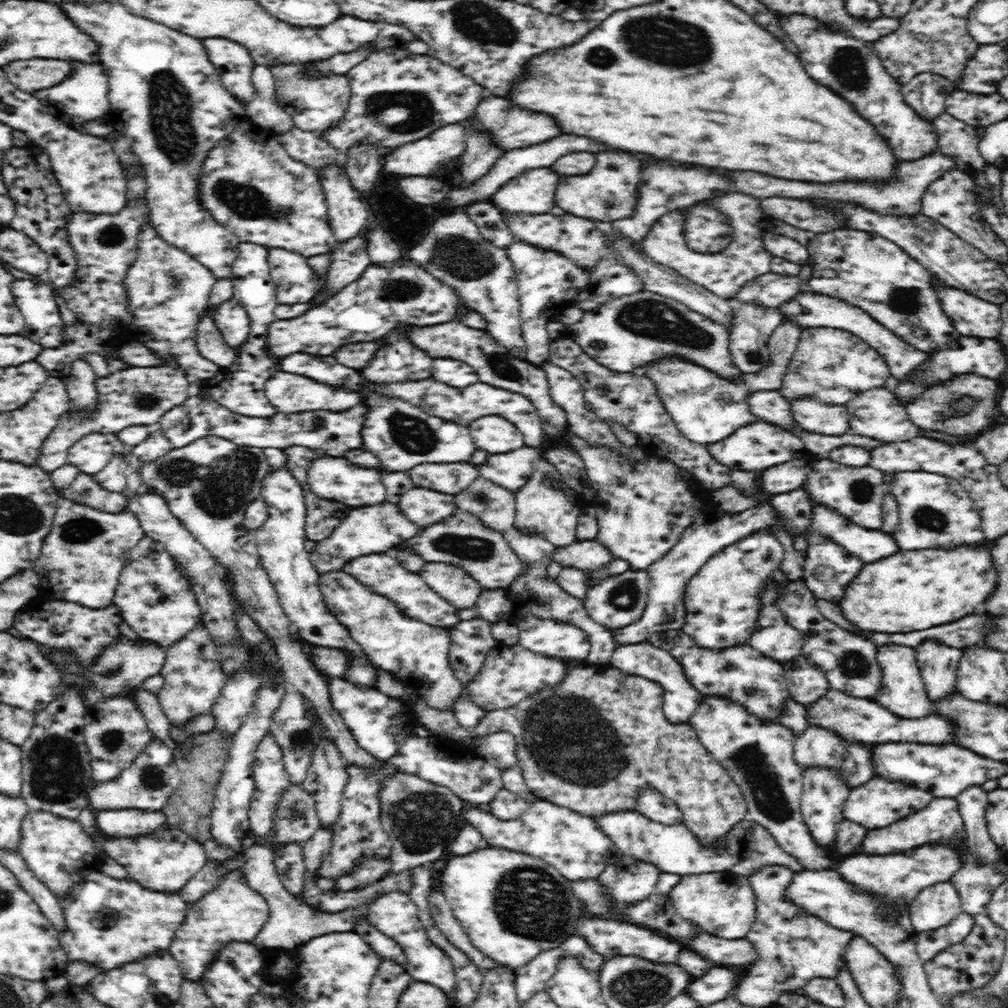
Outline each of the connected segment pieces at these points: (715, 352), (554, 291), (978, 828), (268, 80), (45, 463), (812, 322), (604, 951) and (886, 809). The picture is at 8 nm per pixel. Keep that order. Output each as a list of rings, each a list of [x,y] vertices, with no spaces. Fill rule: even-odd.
[[[642,291],[612,300],[572,324],[563,336],[572,339],[596,363],[616,372],[632,372],[664,358],[680,358],[738,382],[744,372],[732,363],[729,330],[666,296]]]
[[[520,240],[508,245],[507,255],[516,271],[521,332],[526,341],[527,362],[540,366],[548,361],[549,356],[551,339],[546,330],[548,321],[557,318],[560,308],[574,306],[574,301],[569,301],[567,297],[568,288],[579,288],[580,291],[585,289],[589,285],[591,272],[586,272],[584,268],[556,251],[538,248]]]
[[[972,786],[956,796],[955,800],[964,823],[967,847],[974,859],[982,865],[997,865],[1002,860],[1002,848],[992,841],[987,829],[985,812],[988,808],[988,794],[981,786]]]
[[[255,64],[251,76],[257,96],[246,104],[247,119],[271,133],[288,132],[294,123],[275,97],[274,75],[270,67]]]
[[[161,360],[164,364],[156,367],[116,370],[106,377],[98,377],[95,380],[97,405],[89,411],[80,409],[60,416],[55,430],[41,444],[37,465],[51,473],[67,463],[68,449],[84,436],[100,433],[112,437],[124,428],[156,425],[168,410],[180,406],[190,397],[192,379],[174,360]]]
[[[810,291],[808,293],[799,293],[790,303],[782,304],[779,310],[783,313],[784,318],[793,320],[803,330],[806,330],[806,328],[836,328],[859,336],[873,349],[877,350],[886,362],[891,375],[899,380],[912,378],[912,372],[929,360],[928,353],[914,348],[899,336],[882,327],[880,323],[876,323],[876,320],[873,320],[868,313],[860,311],[858,307],[847,304],[840,299]]]
[[[582,918],[582,928],[580,934],[586,938],[586,942],[592,945],[592,949],[598,954],[609,959],[615,956],[640,956],[652,962],[668,962],[668,964],[676,964],[678,956],[680,956],[680,944],[670,942],[654,932],[648,932],[644,928],[638,928],[634,924],[624,924],[624,922],[616,922],[616,920],[598,920],[598,918]]]
[[[880,776],[872,777],[872,780],[862,784],[858,788],[852,788],[848,799],[844,804],[844,818],[852,820],[856,824],[862,824],[864,828],[884,828],[894,824],[896,820],[902,820],[904,816],[913,814],[928,807],[935,797],[915,785],[906,785],[902,781],[890,781]]]

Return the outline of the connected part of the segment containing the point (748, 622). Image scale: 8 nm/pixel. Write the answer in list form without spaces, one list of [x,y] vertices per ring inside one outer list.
[[[759,530],[711,556],[684,591],[685,623],[681,628],[700,648],[722,650],[746,643],[757,629],[760,596],[784,558],[784,548],[770,530]]]

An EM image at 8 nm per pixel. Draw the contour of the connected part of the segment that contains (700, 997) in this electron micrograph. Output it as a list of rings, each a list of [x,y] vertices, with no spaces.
[[[712,968],[704,978],[698,978],[690,984],[692,986],[690,992],[692,992],[692,998],[704,1007],[706,1004],[730,997],[738,981],[738,974],[734,974],[733,969]]]

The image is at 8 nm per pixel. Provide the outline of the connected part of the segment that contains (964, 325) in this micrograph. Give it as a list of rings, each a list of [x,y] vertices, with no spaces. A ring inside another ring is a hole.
[[[932,278],[932,286],[944,313],[956,332],[976,338],[998,339],[1002,328],[1002,308],[966,291],[944,286]]]

